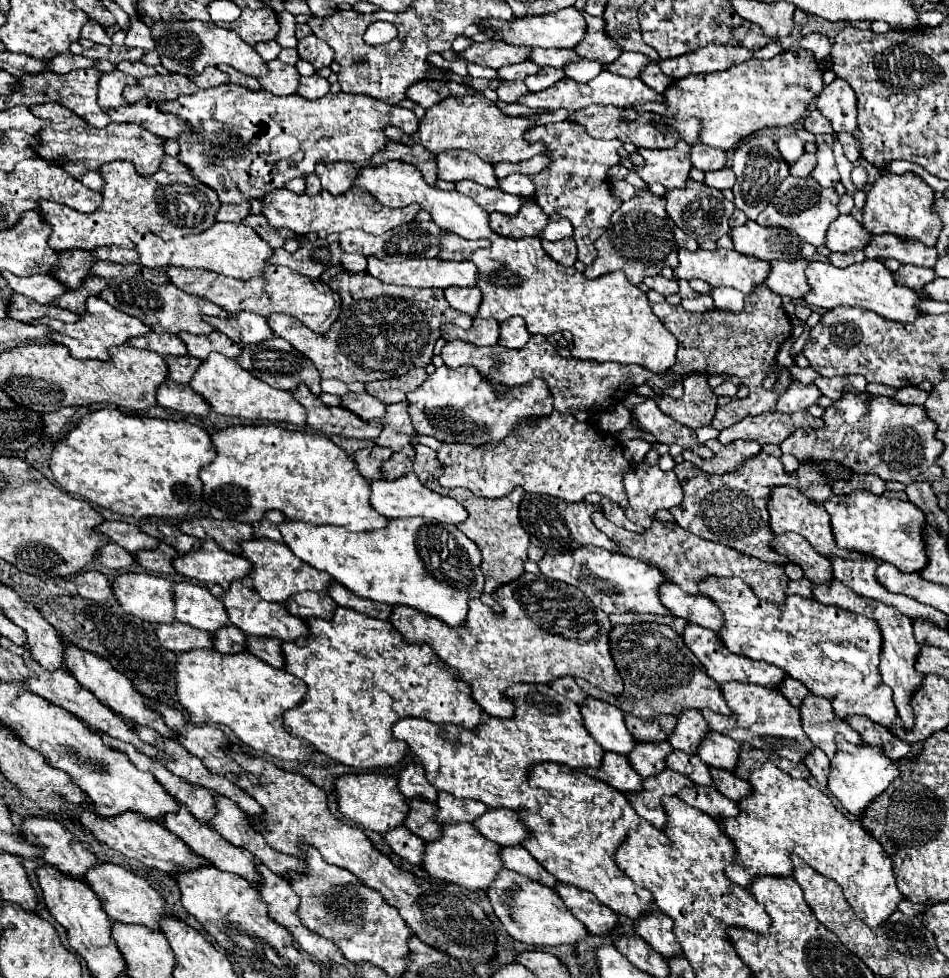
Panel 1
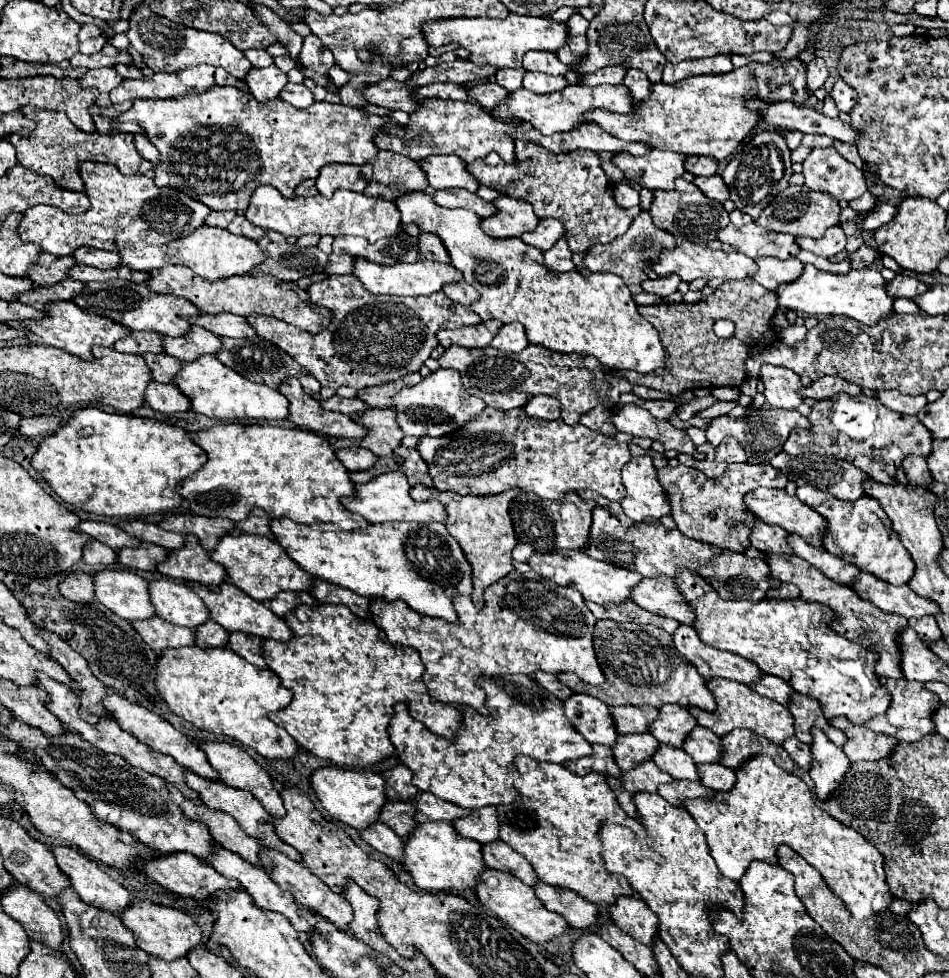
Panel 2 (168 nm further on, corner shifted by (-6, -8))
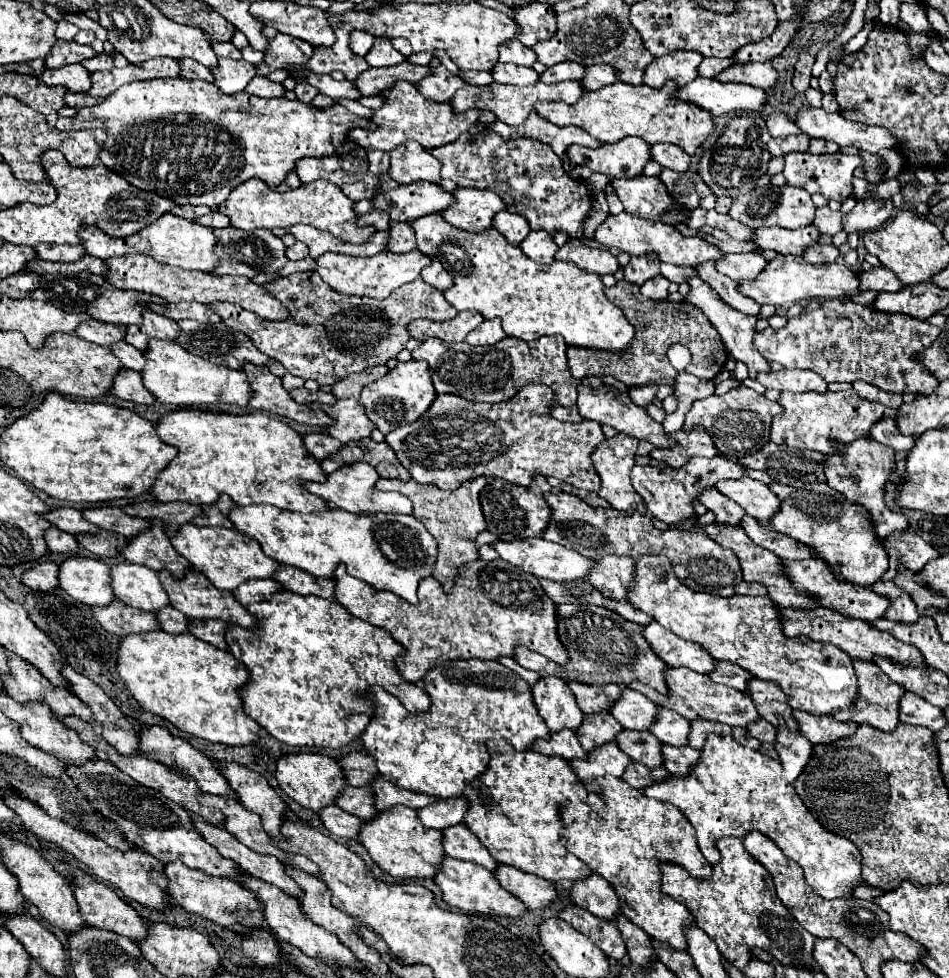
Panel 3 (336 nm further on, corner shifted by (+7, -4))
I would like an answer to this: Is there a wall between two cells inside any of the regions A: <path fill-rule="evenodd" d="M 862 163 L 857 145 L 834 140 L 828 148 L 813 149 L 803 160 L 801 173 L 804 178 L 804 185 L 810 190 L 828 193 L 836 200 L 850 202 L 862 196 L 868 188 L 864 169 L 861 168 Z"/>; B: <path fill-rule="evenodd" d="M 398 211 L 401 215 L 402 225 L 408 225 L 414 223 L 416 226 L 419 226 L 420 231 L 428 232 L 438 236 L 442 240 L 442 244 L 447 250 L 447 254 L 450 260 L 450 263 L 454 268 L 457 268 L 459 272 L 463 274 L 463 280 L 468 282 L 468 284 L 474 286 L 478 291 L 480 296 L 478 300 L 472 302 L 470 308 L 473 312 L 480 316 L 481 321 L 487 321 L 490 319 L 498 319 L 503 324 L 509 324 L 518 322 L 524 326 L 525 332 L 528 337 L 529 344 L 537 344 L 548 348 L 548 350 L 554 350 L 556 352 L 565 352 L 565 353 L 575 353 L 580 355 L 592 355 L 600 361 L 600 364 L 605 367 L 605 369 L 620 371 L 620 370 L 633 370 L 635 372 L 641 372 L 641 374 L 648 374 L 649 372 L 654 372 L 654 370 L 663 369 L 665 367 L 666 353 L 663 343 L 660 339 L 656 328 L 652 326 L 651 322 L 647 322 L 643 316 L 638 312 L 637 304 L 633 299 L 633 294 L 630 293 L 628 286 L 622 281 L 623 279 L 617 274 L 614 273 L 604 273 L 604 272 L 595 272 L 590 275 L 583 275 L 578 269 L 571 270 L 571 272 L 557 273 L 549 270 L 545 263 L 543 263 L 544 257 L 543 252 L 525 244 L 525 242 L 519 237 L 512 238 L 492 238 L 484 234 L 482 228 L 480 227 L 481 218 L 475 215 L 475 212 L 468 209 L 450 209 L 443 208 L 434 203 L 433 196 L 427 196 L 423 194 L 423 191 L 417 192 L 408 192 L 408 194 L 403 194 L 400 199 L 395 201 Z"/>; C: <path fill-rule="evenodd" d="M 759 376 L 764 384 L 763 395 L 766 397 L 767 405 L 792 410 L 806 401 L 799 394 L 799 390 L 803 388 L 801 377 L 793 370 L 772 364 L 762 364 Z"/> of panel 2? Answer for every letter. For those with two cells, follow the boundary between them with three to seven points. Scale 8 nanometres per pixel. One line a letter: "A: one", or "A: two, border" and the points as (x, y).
A: two, border (831, 146), (844, 158), (860, 167)
B: one
C: one

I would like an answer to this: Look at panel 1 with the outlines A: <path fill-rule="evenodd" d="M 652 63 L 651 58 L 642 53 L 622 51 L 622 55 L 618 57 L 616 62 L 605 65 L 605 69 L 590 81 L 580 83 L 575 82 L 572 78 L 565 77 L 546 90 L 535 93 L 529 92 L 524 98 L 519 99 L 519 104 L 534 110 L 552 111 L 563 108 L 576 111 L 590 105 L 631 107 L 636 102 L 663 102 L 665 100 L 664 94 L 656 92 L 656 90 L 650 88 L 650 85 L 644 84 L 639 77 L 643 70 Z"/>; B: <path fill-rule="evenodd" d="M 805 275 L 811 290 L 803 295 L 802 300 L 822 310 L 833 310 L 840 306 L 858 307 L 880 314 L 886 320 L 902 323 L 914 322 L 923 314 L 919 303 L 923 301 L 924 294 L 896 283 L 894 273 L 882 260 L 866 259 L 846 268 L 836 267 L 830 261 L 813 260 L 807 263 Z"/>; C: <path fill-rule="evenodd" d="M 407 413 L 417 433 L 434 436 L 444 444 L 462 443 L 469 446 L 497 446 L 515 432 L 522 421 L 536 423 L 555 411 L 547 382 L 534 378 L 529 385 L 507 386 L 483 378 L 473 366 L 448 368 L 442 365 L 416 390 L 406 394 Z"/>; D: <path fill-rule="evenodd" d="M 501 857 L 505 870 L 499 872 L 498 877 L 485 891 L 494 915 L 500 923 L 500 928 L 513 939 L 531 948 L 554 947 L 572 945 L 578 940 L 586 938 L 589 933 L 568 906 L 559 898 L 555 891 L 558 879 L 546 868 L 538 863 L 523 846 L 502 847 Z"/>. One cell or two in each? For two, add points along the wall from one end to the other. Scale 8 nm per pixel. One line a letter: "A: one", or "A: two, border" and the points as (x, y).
A: two, border (605, 69), (607, 68), (611, 72), (626, 77), (638, 77)
B: one
C: one
D: two, border (505, 869), (511, 869), (526, 875), (554, 889)

